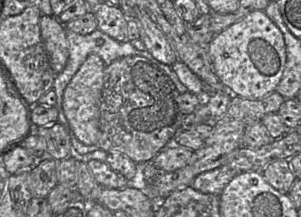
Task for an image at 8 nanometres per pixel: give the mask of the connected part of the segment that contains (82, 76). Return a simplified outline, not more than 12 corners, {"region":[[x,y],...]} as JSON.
{"region":[[90,54],[61,105],[76,139],[97,145],[106,65]]}

